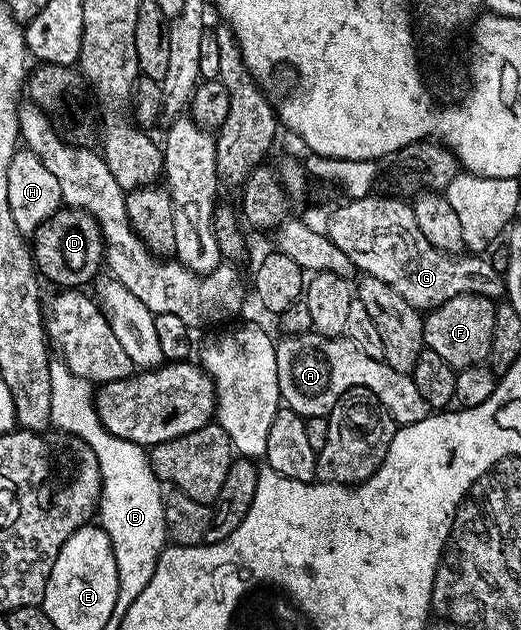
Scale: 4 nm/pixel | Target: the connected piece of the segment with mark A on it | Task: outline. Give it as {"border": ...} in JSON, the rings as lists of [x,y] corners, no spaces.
{"border":[[[311,331],[300,335],[286,335],[281,339],[283,341],[279,340],[274,347],[280,401],[285,408],[296,411],[301,417],[326,417],[332,411],[335,403],[344,394],[351,391],[371,393],[388,411],[388,415],[394,420],[395,426],[398,427],[420,423],[420,419],[430,416],[431,407],[428,403],[424,403],[424,395],[420,395],[411,374],[396,371],[392,367],[388,367],[385,361],[377,361],[368,355],[364,355],[364,351],[360,351],[356,342],[347,339],[345,336],[325,337]]]}

